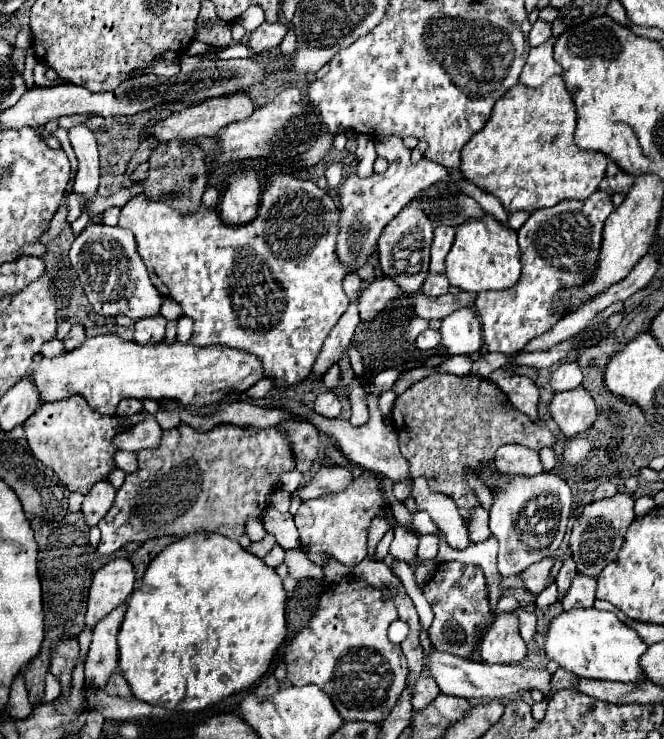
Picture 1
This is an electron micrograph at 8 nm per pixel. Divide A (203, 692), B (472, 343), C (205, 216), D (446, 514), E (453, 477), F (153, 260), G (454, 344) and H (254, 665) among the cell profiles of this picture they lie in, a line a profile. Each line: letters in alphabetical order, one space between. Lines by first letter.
A H
B G
C F
D
E

